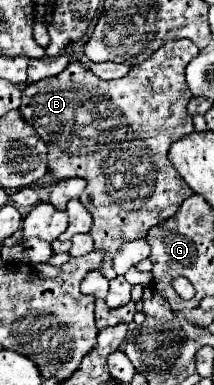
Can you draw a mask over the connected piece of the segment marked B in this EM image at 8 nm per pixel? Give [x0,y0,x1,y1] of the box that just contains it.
[20,39,198,279]

